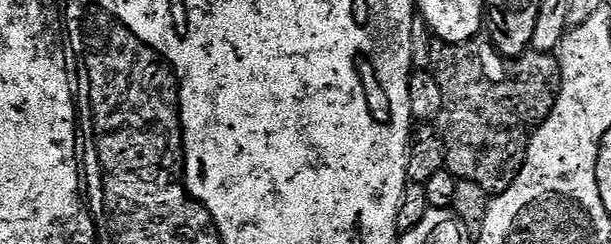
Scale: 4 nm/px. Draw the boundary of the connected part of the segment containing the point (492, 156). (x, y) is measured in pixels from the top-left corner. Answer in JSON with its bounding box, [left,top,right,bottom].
[435,37,561,193]

